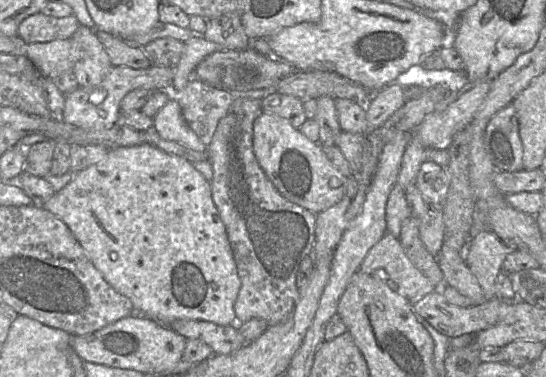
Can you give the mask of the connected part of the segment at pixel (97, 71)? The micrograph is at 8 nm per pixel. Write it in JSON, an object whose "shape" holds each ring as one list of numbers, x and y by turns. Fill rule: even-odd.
{"shape":[[80,25,71,39,82,50,82,58,73,68,79,87,92,87,101,83,113,65,95,29]]}

